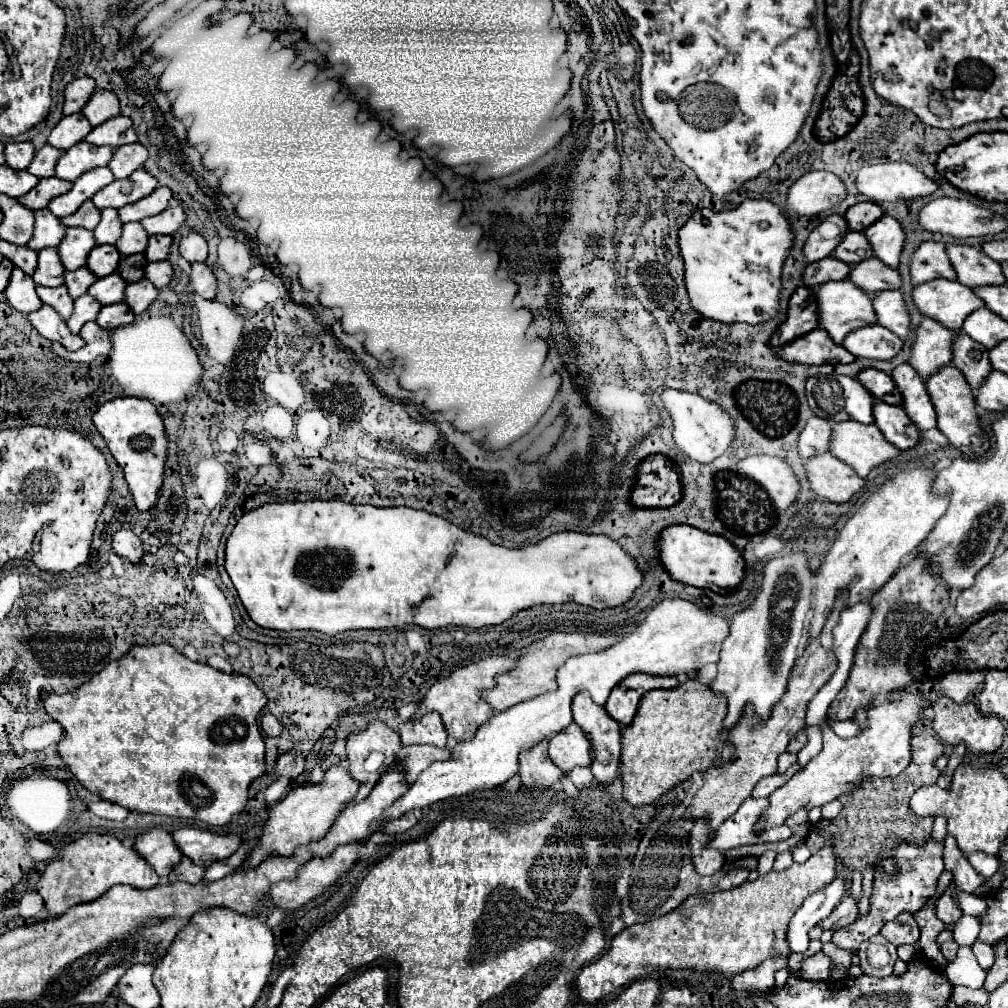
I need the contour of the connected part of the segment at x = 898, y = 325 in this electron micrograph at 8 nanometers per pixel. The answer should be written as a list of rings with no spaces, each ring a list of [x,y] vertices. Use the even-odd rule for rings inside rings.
[[[884,290],[872,298],[872,306],[876,312],[876,322],[900,338],[906,338],[910,316],[904,308],[900,290]]]

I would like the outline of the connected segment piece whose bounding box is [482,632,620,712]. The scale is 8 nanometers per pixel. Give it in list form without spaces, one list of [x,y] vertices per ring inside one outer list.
[[[550,632],[538,644],[532,644],[520,658],[518,666],[506,674],[496,676],[496,688],[482,694],[482,698],[496,710],[504,712],[506,708],[542,696],[544,692],[556,690],[556,672],[570,658],[570,652],[602,652],[620,640],[618,634],[596,634],[596,632]]]

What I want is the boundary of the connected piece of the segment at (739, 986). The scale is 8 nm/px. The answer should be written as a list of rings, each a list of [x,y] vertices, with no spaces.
[[[770,956],[756,968],[736,974],[732,978],[732,988],[734,990],[760,990],[760,992],[770,992],[774,988],[774,974],[776,970],[786,968],[786,958],[780,956]]]

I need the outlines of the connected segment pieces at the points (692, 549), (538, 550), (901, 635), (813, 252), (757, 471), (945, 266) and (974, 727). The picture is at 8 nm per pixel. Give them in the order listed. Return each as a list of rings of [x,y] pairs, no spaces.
[[[672,524],[662,528],[656,540],[658,558],[668,576],[676,582],[698,586],[698,588],[710,588],[718,594],[726,594],[734,590],[744,574],[744,560],[738,554],[738,550],[722,536],[718,534],[706,534],[702,530],[696,530],[692,526],[684,524]]]
[[[342,500],[272,502],[246,512],[226,542],[224,566],[248,616],[258,626],[316,630],[330,636],[346,630],[408,624],[430,630],[444,626],[482,628],[502,624],[518,610],[538,604],[576,602],[600,610],[624,604],[642,584],[636,562],[608,536],[556,532],[532,546],[506,548],[424,510],[354,506]]]
[[[916,554],[908,566],[902,566],[896,576],[870,598],[870,604],[872,618],[856,648],[850,678],[828,710],[828,720],[848,720],[854,716],[854,710],[868,708],[870,700],[878,694],[904,688],[912,680],[906,670],[908,654],[914,642],[926,636],[936,626],[938,616],[948,608],[948,588],[942,576],[934,574],[928,556]]]
[[[812,230],[810,236],[808,236],[808,240],[806,240],[806,244],[804,244],[804,248],[802,248],[802,254],[804,254],[804,258],[808,262],[822,260],[822,258],[826,258],[838,246],[840,240],[842,240],[842,234],[836,236],[836,238],[832,238],[832,240],[824,240],[818,234],[818,230]]]
[[[748,456],[736,464],[736,472],[752,478],[766,490],[776,510],[784,512],[798,494],[798,480],[790,466],[774,456]]]
[[[924,242],[916,248],[910,260],[910,280],[914,286],[930,282],[934,278],[956,280],[956,272],[944,252],[942,242]]]
[[[942,696],[942,698],[938,698],[938,702],[932,708],[936,712],[932,728],[936,730],[936,734],[944,742],[948,742],[952,746],[964,742],[968,746],[968,750],[972,750],[976,754],[990,754],[990,752],[994,752],[1002,744],[1002,734],[1006,730],[1004,724],[996,716],[984,716],[972,702],[956,704],[954,700]]]

